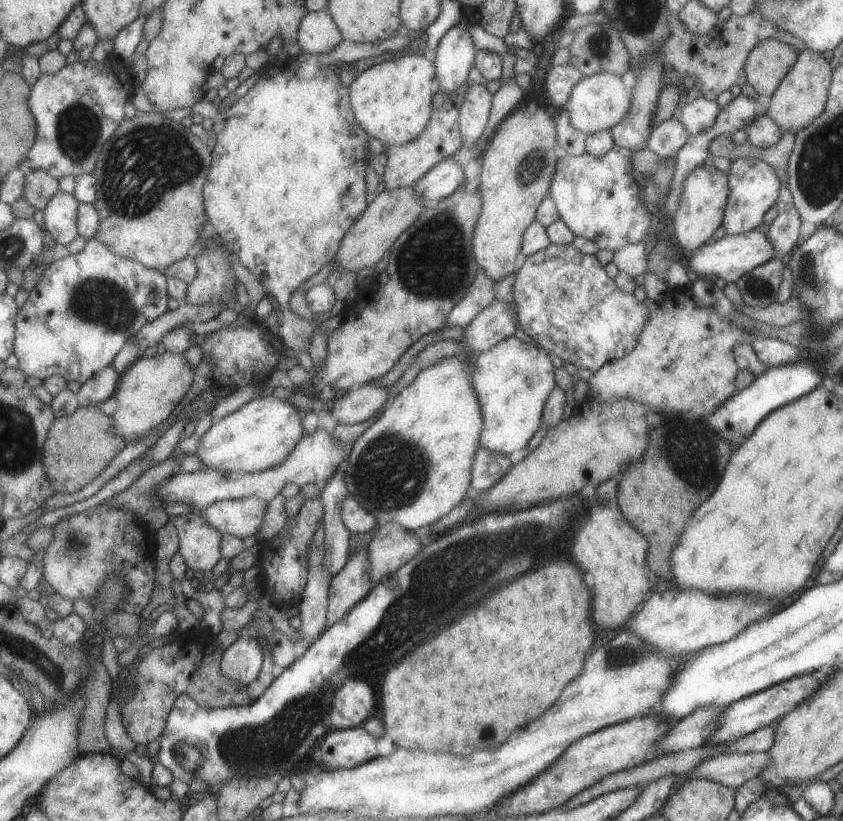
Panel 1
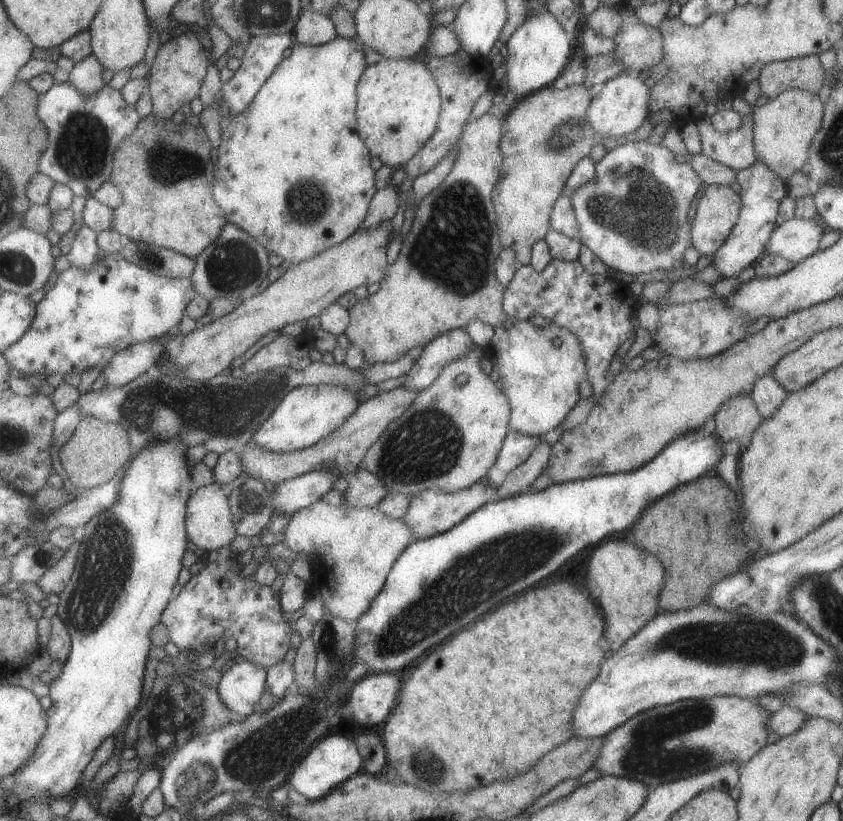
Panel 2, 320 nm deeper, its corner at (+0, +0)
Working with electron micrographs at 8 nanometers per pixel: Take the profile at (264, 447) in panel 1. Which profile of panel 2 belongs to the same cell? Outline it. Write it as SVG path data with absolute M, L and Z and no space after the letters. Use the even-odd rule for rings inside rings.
M301 386L289 390L273 408L259 428L255 428L253 436L246 444L267 448L269 452L295 452L314 446L321 438L329 436L335 428L343 424L343 420L359 406L359 392L349 390L345 386Z

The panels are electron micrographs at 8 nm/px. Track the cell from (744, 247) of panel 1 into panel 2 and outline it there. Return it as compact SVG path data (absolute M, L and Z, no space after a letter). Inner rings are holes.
M818 218L784 220L769 234L765 244L765 253L779 256L793 264L812 256L819 250L819 238L824 232L824 225Z

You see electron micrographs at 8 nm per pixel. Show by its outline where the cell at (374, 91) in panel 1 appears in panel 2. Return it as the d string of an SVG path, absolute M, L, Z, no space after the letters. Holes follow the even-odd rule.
M418 58L383 59L377 64L367 65L356 90L356 128L370 157L376 156L382 163L394 170L402 168L405 162L414 156L423 144L433 135L439 119L440 95L433 76L426 68L425 61Z

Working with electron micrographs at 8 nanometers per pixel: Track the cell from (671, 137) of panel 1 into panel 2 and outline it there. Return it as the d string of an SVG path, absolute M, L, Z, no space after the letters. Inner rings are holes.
M641 140L617 146L595 162L594 178L583 182L571 194L571 208L579 226L579 242L605 267L635 277L655 270L684 268L681 257L690 246L692 226L687 220L687 212L691 202L696 200L701 184L690 164L677 164L673 152L661 144Z

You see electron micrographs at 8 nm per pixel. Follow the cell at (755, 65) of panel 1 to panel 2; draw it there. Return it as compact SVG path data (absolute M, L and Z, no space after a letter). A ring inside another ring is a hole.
M817 55L769 62L758 77L760 95L773 99L788 89L818 92L823 86L824 69Z

